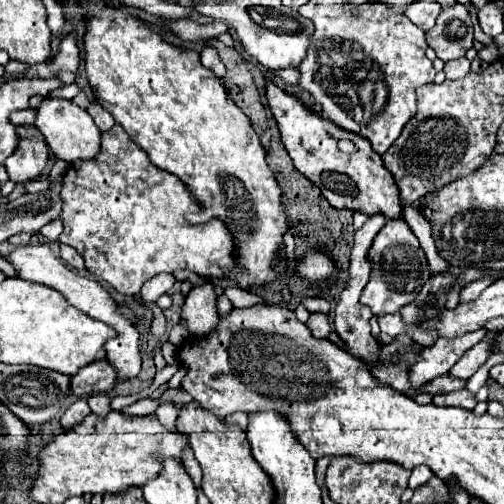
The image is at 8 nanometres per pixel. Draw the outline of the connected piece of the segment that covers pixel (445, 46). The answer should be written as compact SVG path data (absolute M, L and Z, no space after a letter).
M445 6L437 16L437 24L427 32L427 44L443 62L465 56L473 46L473 24L467 6Z

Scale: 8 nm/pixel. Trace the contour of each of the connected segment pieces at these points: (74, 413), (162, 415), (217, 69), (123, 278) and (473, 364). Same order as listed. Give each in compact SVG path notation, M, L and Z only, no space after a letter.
M81 398L81 400L77 400L75 404L71 404L67 410L65 410L65 414L61 416L61 426L63 426L63 430L69 430L71 426L75 426L75 424L79 424L87 414L91 414L91 410L89 410L89 406L87 406L87 402Z
M163 400L159 404L159 408L155 410L155 418L169 430L169 432L175 432L175 418L177 418L177 408L173 402L169 400Z
M205 46L205 48L201 50L201 62L203 62L203 66L205 66L205 68L213 70L213 72L215 72L215 76L219 76L219 78L223 78L223 76L225 76L225 66L223 66L223 62L219 60L219 54L217 54L217 50L215 50L215 48Z
M115 124L115 126L113 126L111 130L107 130L107 132L101 132L101 150L99 150L99 154L97 154L95 158L85 160L85 162L73 162L73 164L69 164L69 168L67 168L65 174L63 174L61 184L63 184L63 190L61 190L61 196L63 196L63 210L61 210L61 212L63 212L63 214L61 214L59 218L61 218L61 222L63 222L63 232L59 234L59 242L61 242L61 244L67 244L67 246L71 246L71 248L75 248L75 250L83 256L85 268L87 268L91 274L99 276L101 280L109 282L117 292L121 292L121 294L139 294L143 282L151 280L151 278L157 276L157 274L173 272L173 270L191 270L191 272L195 272L195 274L199 274L199 276L221 276L225 270L231 270L231 272L239 274L239 270L233 268L233 266L235 266L235 260L233 260L233 238L231 238L231 234L227 234L227 228L223 226L223 222L219 222L219 220L213 218L211 222L201 224L201 226L191 226L191 224L187 224L185 218L183 218L183 214L187 214L187 212L197 212L197 210L199 210L199 204L187 194L187 188L183 186L183 182L181 182L179 178L175 178L173 174L169 174L169 172L165 172L165 170L153 166L153 164L149 162L147 154L125 134L125 130L123 130L119 124Z
M487 334L475 348L467 350L467 352L459 358L459 362L449 370L451 378L469 380L469 378L485 364L485 360L489 358L489 354L493 352L493 350L487 346L487 342L491 342L491 338L495 338L495 334Z

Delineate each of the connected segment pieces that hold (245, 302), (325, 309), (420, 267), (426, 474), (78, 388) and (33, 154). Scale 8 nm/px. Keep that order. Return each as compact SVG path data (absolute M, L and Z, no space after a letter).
M227 286L225 288L225 296L231 300L231 304L235 308L249 308L249 306L255 306L255 304L263 302L259 296L251 294L251 292L245 292L245 290L237 288L237 286Z
M305 298L303 306L309 312L319 312L319 314L329 314L329 302L323 298Z
M403 218L397 220L387 220L383 230L375 236L367 258L371 262L371 278L367 286L363 288L361 302L373 310L375 316L379 314L391 314L407 306L409 302L415 300L415 296L421 292L425 282L431 276L427 256L419 246L419 240L407 226Z
M417 466L413 472L411 472L411 478L409 478L409 488L415 490L417 486L421 486L425 480L431 478L431 472L427 470L427 466Z
M97 360L83 366L71 376L71 392L75 396L91 396L95 392L109 392L117 382L115 368L107 360Z
M23 124L17 128L19 134L19 146L15 148L15 154L11 154L5 160L5 170L11 180L23 182L37 178L49 160L49 148L43 142L43 136L35 132L35 126Z

